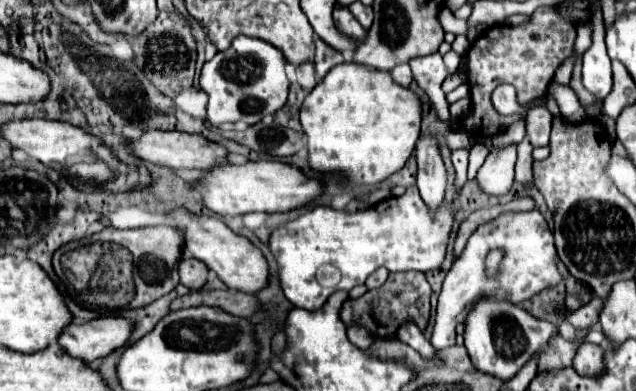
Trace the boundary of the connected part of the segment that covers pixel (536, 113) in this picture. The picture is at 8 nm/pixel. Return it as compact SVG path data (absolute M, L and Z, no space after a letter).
M532 108L526 116L526 130L532 146L548 146L552 114L548 108Z

